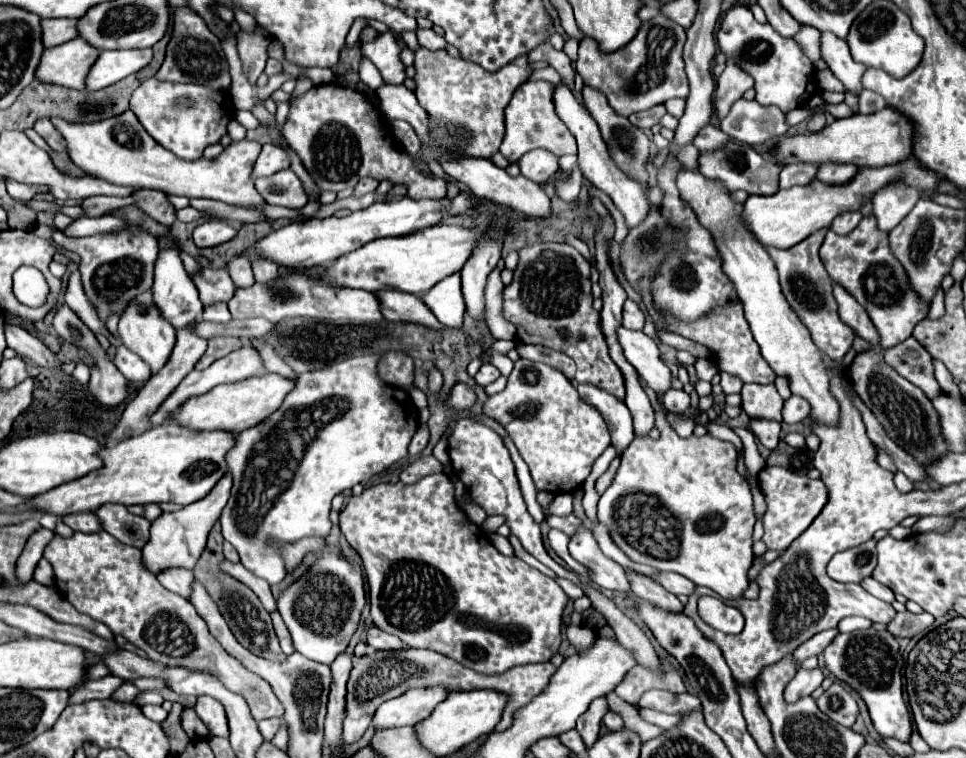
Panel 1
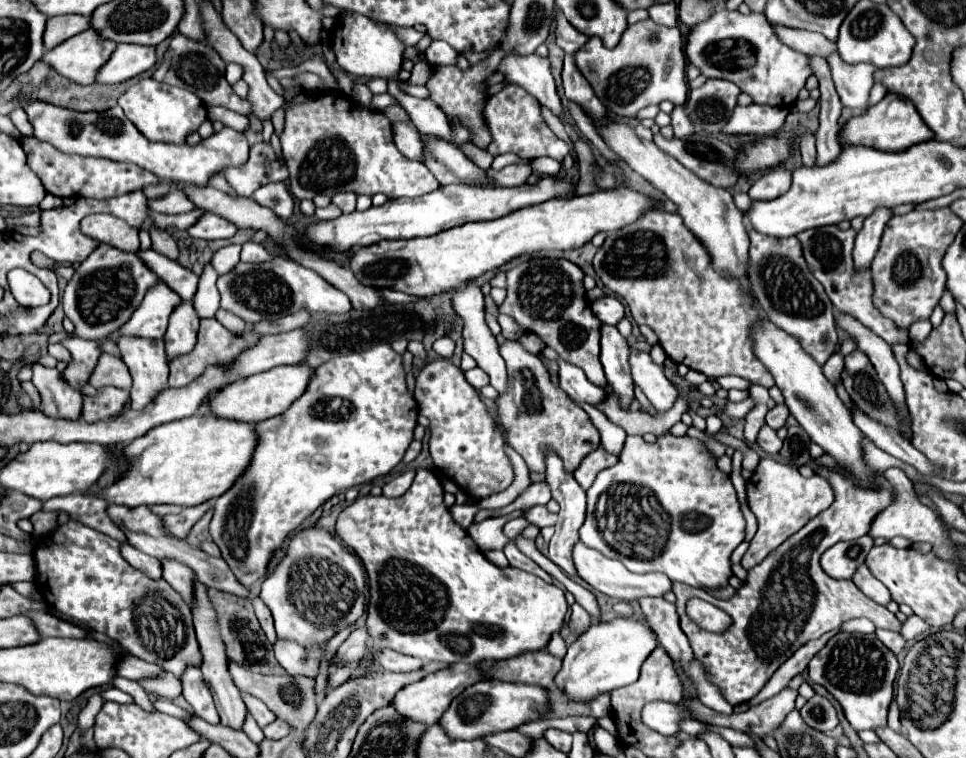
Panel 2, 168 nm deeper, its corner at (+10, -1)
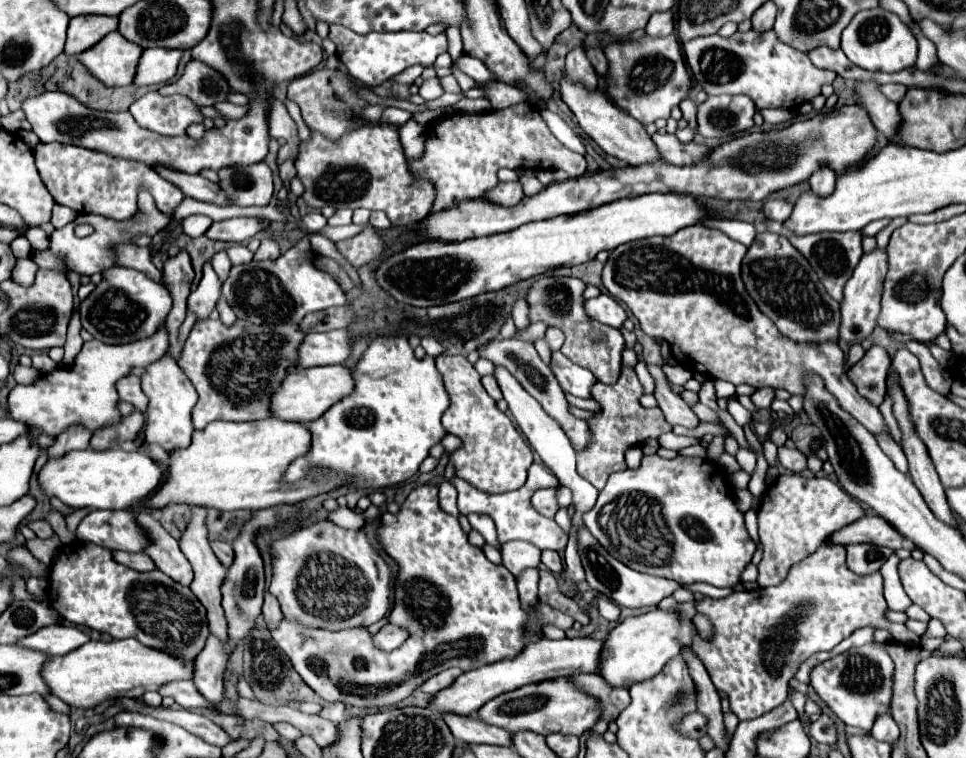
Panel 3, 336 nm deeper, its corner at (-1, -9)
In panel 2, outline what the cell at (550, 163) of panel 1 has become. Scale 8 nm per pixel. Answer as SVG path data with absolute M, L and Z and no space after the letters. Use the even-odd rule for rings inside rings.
M523 163L523 165L507 165L499 171L489 169L487 177L491 179L493 187L517 187L523 185L527 181L527 177L531 175L531 165Z

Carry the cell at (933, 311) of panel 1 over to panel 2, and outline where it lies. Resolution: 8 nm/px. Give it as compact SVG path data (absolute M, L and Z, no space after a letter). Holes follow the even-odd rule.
M929 319L921 320L913 323L909 327L909 338L910 340L923 341L932 330L932 325Z

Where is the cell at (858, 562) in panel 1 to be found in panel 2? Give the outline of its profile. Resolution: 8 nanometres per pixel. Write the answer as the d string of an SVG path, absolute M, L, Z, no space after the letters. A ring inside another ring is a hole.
M863 535L861 539L841 541L827 549L821 557L821 565L827 575L835 579L851 579L853 571L865 561L869 549L873 547L873 539Z

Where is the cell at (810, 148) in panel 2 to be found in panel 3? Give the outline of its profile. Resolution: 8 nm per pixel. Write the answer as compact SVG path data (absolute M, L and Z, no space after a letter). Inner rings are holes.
M822 165L812 173L812 177L808 181L810 181L812 191L816 191L816 195L830 195L834 191L836 173L828 165Z

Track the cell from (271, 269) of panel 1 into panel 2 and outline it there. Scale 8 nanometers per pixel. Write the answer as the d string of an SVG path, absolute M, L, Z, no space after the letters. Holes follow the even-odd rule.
M247 241L243 243L243 251L241 251L241 261L245 263L261 263L261 261L267 261L269 259L269 253L263 245L257 245L253 241Z

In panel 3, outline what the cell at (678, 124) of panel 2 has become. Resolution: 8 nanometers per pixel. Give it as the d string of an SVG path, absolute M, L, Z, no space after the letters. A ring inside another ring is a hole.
M686 99L684 103L680 103L680 109L684 113L684 119L688 121L688 127L692 131L696 131L696 105L694 105L694 101L692 99Z

